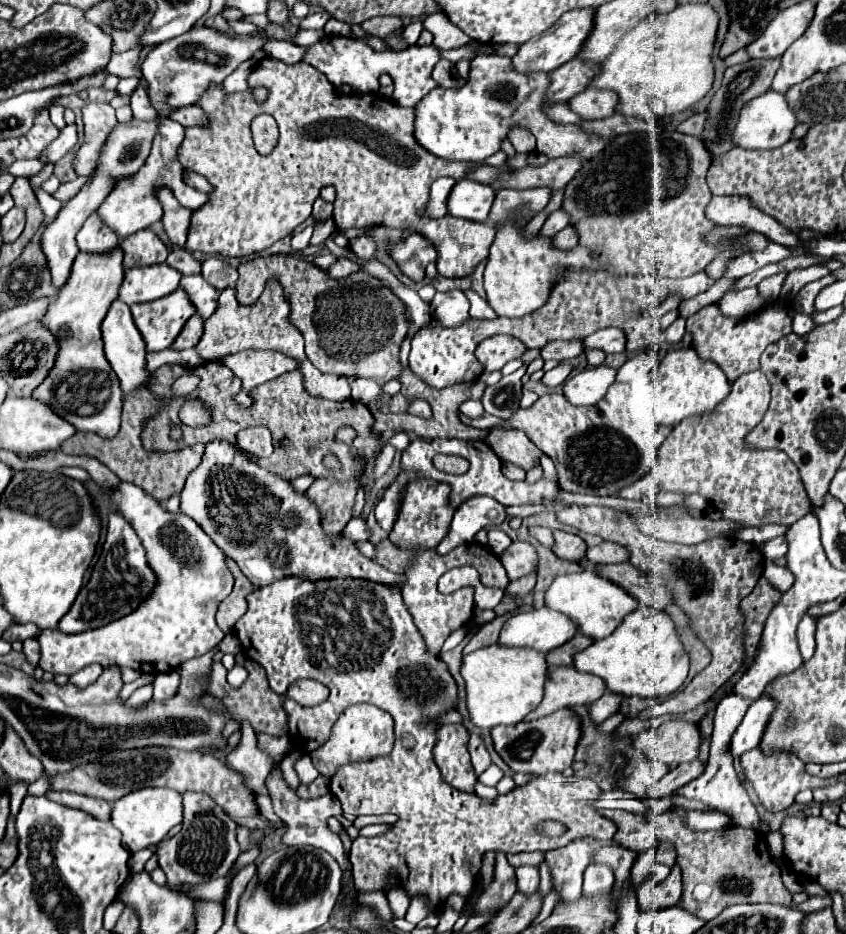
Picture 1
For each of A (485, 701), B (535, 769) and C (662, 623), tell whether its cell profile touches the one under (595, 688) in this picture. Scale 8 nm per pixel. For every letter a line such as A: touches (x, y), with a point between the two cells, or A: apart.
A: touches (542, 695)
B: touches (549, 714)
C: touches (590, 674)

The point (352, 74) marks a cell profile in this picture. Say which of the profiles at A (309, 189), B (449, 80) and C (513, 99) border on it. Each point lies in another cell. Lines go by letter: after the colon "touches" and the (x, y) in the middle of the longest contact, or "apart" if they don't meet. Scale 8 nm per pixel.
A: touches (321, 73)
B: touches (431, 74)
C: touches (424, 95)

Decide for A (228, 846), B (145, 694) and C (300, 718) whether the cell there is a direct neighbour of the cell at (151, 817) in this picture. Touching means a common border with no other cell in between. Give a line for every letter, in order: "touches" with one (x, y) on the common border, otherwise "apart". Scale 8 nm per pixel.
A: touches (182, 808)
B: apart
C: apart

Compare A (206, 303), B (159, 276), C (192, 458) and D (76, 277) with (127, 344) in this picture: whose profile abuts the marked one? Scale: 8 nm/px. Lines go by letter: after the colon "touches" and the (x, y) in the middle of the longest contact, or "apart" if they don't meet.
A: apart
B: touches (123, 302)
C: touches (134, 389)
D: touches (103, 350)

